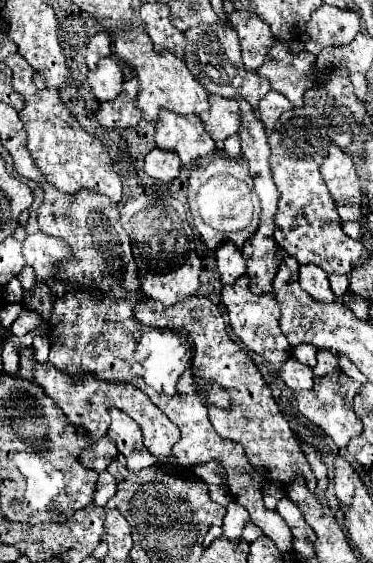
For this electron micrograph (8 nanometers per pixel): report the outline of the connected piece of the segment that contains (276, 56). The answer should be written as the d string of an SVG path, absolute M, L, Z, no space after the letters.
M278 40L266 56L266 62L256 72L266 76L272 88L284 94L294 106L302 106L304 92L316 82L314 64L314 54L300 52L298 56L292 56L288 44Z

